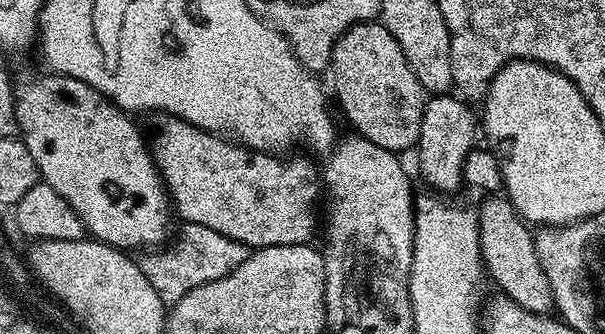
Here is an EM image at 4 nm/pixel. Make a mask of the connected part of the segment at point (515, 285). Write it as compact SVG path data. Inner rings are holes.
M486 195L481 198L482 206L477 206L478 230L482 247L482 262L485 272L499 285L501 296L512 299L524 311L549 314L554 306L552 287L540 259L536 255L536 243L531 226L523 221L516 207L505 195Z

